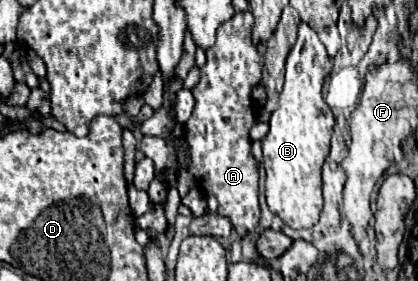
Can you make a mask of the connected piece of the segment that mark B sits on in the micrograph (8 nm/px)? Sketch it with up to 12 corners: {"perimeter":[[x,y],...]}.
{"perimeter":[[300,24],[264,138],[266,202],[290,228],[322,212],[332,60]]}

